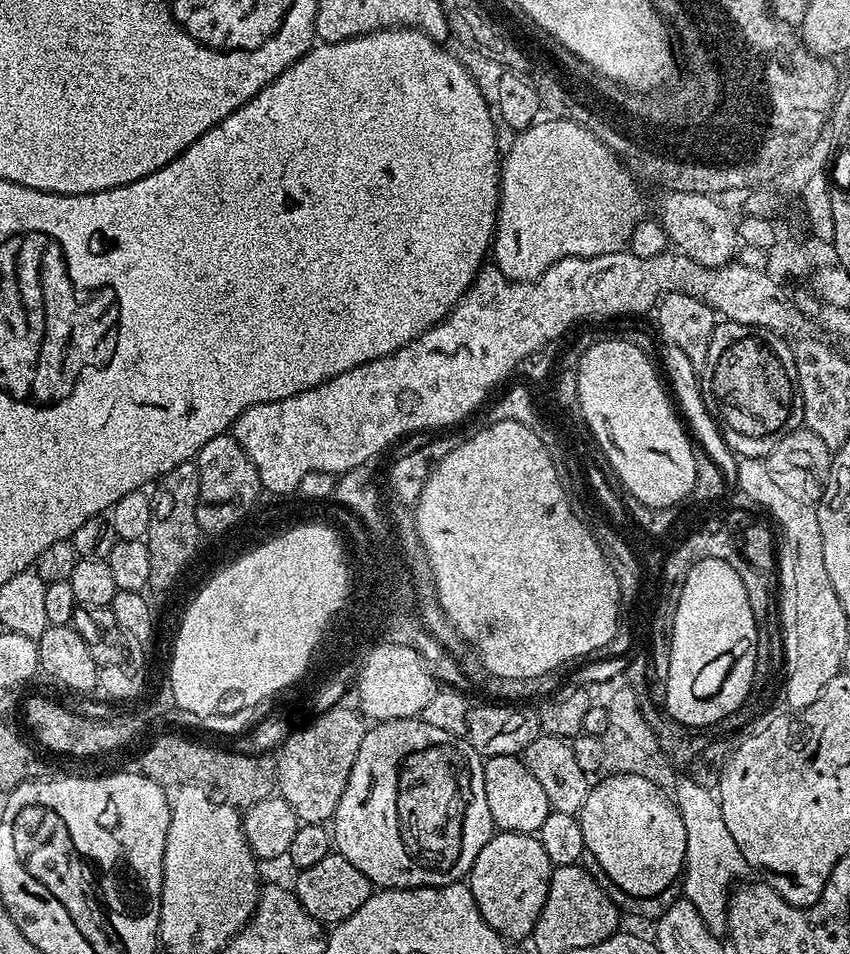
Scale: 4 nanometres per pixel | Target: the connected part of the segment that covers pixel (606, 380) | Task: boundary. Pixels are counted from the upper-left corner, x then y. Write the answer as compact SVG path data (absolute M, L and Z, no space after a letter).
M623 338L619 344L603 344L597 339L587 346L592 352L584 348L579 353L580 361L574 368L574 375L580 383L580 400L584 400L584 413L588 420L592 420L592 429L596 436L600 436L602 447L608 448L608 456L612 456L611 471L645 509L659 510L674 506L693 483L692 464L698 459L698 452L666 391L665 381L653 357Z

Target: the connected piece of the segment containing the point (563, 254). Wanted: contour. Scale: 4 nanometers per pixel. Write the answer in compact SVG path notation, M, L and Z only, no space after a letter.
M548 126L544 131L534 130L534 134L529 134L529 136L520 135L516 140L511 141L508 146L509 148L506 148L503 153L500 165L500 209L496 211L496 235L490 249L491 255L493 257L496 255L494 267L505 278L514 282L530 284L539 280L542 274L546 274L546 270L550 270L550 266L554 266L554 262L558 262L562 258L570 258L571 256L591 258L592 256L601 256L611 252L623 252L628 248L624 242L624 236L627 236L630 240L632 239L634 230L641 224L634 217L640 216L642 206L633 200L634 190L632 184L626 182L624 168L616 168L616 160L610 159L608 154L600 149L600 144L592 141L592 136L588 136L581 129L571 129L566 126Z

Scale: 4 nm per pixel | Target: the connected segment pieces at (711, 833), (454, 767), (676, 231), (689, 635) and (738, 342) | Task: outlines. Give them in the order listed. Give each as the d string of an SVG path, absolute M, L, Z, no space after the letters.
M683 776L672 794L686 827L686 858L682 873L683 897L698 910L699 916L715 936L723 937L728 928L728 898L734 876L748 872L748 863L722 817L719 799L698 792L689 776Z
M419 718L410 720L382 720L373 723L362 738L362 746L358 746L358 758L354 758L354 770L350 770L350 782L346 782L346 790L342 790L342 798L338 798L336 813L330 821L330 840L335 851L346 862L358 866L362 874L377 889L386 888L441 888L447 884L455 884L467 877L474 866L474 858L482 851L482 846L490 842L494 835L494 825L490 814L490 805L486 803L486 786L484 785L484 760L468 745L463 736L446 734L446 730L437 730L422 722Z
M679 192L668 200L665 205L665 223L664 229L668 235L669 241L676 244L681 253L690 257L694 262L698 262L707 268L721 268L723 264L733 263L734 257L738 252L738 224L732 216L719 204L720 200L715 195L703 196L698 193Z
M711 554L705 555L703 560L698 562L698 567L690 570L688 584L682 586L682 598L680 609L674 614L674 640L672 641L672 673L666 678L666 688L662 692L662 701L665 704L672 704L672 712L680 716L680 720L688 720L688 724L711 724L718 722L720 712L728 715L728 704L736 704L736 696L744 699L744 680L758 680L758 664L750 664L750 660L758 660L759 627L758 618L750 606L750 598L746 594L746 586L742 586L742 578L738 578L738 570L734 570L731 560L719 560Z
M733 320L717 323L712 337L708 339L708 353L702 369L706 406L737 457L767 457L774 446L778 446L778 442L786 438L786 434L796 431L804 423L803 394L796 377L793 345L784 340L787 339L783 335Z

